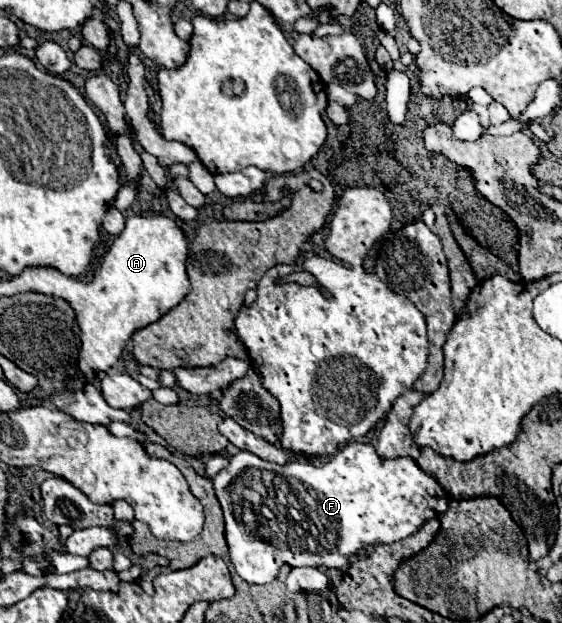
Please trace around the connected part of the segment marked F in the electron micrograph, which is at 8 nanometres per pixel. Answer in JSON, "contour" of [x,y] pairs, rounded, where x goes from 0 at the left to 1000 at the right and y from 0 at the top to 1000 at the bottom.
{"contour":[[[623,706],[591,735],[569,742],[569,748],[566,745],[555,745],[555,742],[512,742],[505,748],[495,748],[488,742],[477,742],[477,738],[459,735],[448,726],[423,726],[423,729],[413,729],[406,751],[391,754],[377,774],[381,774],[384,796],[388,796],[388,803],[395,809],[395,819],[399,819],[402,870],[406,870],[409,899],[416,905],[423,925],[431,931],[438,931],[441,937],[480,937],[495,925],[502,905],[512,905],[512,909],[559,909],[559,912],[609,912],[626,889],[633,889],[641,880],[648,880],[655,873],[698,873],[705,867],[719,867],[722,860],[737,857],[740,851],[747,851],[747,844],[758,835],[790,825],[797,819],[797,806],[801,806],[801,796],[783,780],[783,774],[772,770],[765,761],[758,761],[740,745],[737,735],[730,735],[730,732],[712,732],[712,735],[698,735],[698,738],[694,735],[676,735],[658,709],[633,709],[633,706]]]}

